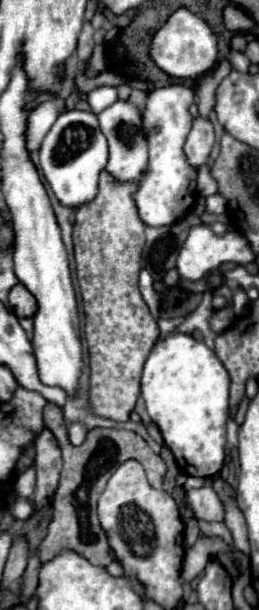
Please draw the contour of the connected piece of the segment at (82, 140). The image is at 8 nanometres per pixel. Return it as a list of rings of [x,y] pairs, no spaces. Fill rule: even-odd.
[[[68,110],[58,116],[50,132],[40,146],[40,168],[52,186],[56,198],[64,206],[82,206],[94,200],[98,192],[100,170],[106,168],[108,146],[106,136],[98,126],[98,118],[92,112]]]

